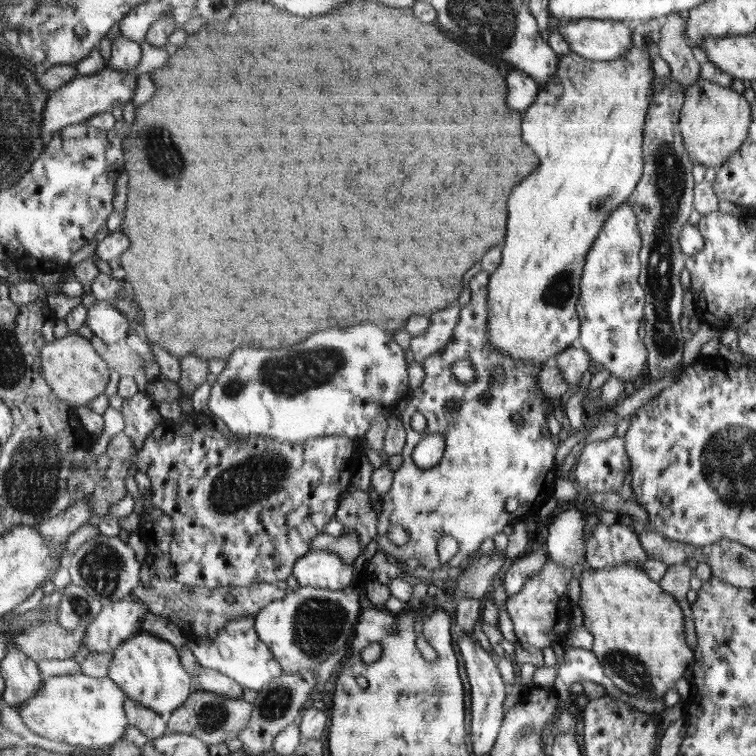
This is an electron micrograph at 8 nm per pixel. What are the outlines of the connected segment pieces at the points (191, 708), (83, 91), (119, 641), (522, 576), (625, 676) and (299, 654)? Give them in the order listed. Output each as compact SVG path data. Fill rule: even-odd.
M198 688L183 706L168 717L168 729L169 733L195 736L207 745L214 747L217 744L239 739L243 730L249 726L253 713L254 704L243 698L231 700L231 698Z
M105 68L94 75L78 74L71 82L50 93L50 100L47 101L46 110L44 110L42 133L55 134L67 126L87 122L94 114L110 112L115 106L125 106L133 100L135 90L137 90L137 76L133 71Z
M129 598L104 605L102 611L90 622L83 644L90 653L113 654L126 640L143 629L146 608Z
M542 544L529 555L523 556L517 562L512 562L509 569L503 574L503 584L508 596L521 592L532 576L543 570L548 561L548 552L545 552L545 546L547 544Z
M635 564L617 565L605 569L589 569L579 577L581 595L578 602L583 612L583 626L594 634L594 650L599 656L605 674L627 696L646 702L662 699L665 691L675 687L685 668L694 662L694 651L687 644L684 632L684 614L681 614L674 596L664 591L644 570ZM629 686L635 690L629 692Z
M298 586L285 598L274 600L262 608L255 616L256 630L281 663L283 675L289 676L289 673L315 668L336 650L350 646L365 606L360 594L355 594L355 588L329 590Z

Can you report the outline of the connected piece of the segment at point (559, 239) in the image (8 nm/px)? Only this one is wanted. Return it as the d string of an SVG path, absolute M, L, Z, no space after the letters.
M641 36L634 37L634 46L626 56L617 60L590 61L578 55L576 52L569 52L560 57L557 72L540 88L538 98L525 113L523 132L525 142L538 154L540 158L539 168L521 184L521 188L513 190L513 198L509 198L509 228L503 243L503 260L499 268L491 275L489 281L488 311L491 315L489 320L489 344L494 348L502 350L508 359L509 365L518 365L525 362L538 362L546 365L552 356L562 353L572 345L576 344L581 332L581 322L577 314L577 300L581 292L581 276L584 273L584 266L587 265L587 256L595 244L596 238L604 229L607 220L611 220L611 214L619 210L627 201L631 201L636 192L639 182L642 180L644 171L643 160L643 139L647 120L647 111L650 109L654 97L654 80L651 73L651 52L650 44Z

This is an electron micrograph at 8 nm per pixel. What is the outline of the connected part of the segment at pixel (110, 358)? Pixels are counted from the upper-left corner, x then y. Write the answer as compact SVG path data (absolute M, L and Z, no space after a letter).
M126 336L121 342L115 344L105 344L106 350L101 354L101 358L107 362L109 372L111 372L111 380L105 388L104 395L107 397L116 394L121 378L123 376L136 376L135 372L145 367L143 360L133 351L130 350L126 344Z

